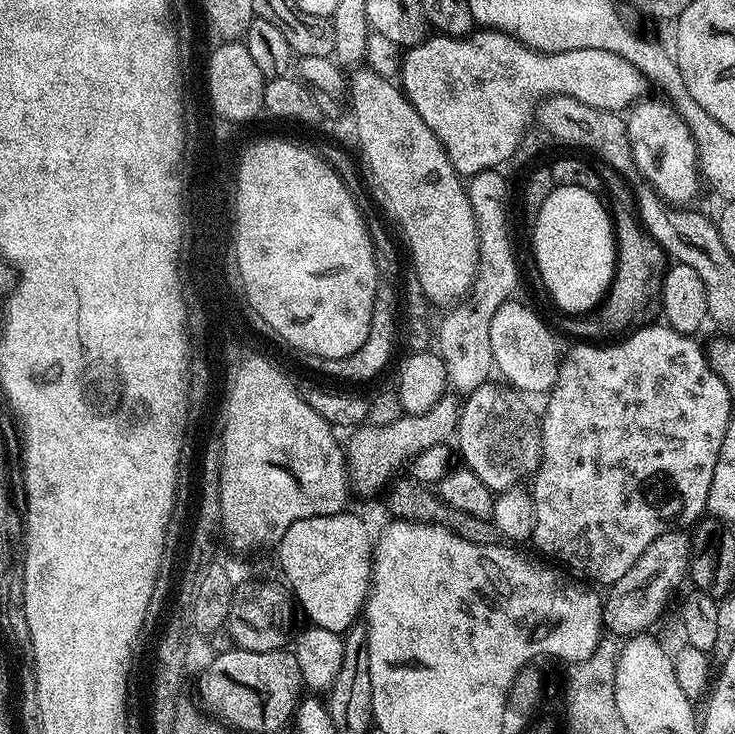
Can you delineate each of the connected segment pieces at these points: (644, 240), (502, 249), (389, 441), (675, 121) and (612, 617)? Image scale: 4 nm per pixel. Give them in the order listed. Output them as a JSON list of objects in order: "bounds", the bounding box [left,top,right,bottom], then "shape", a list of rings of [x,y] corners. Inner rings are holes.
[{"bounds":[564,167,666,342],"shape":[[[605,167],[602,175],[603,191],[608,192],[609,196],[607,199],[610,201],[610,215],[616,241],[616,271],[612,273],[612,285],[608,287],[608,294],[599,307],[591,314],[565,319],[568,321],[564,324],[570,335],[580,336],[576,338],[583,338],[588,342],[604,342],[635,329],[643,321],[640,319],[651,310],[652,304],[654,308],[659,301],[666,271],[664,247],[641,224],[633,185],[613,168]]]},{"bounds":[434,170,520,398],"shape":[[[500,170],[479,172],[467,181],[468,201],[474,210],[480,243],[476,281],[472,283],[472,291],[463,300],[449,307],[452,309],[445,314],[440,333],[437,331],[434,336],[438,355],[444,359],[448,383],[453,389],[456,387],[455,391],[464,398],[474,390],[485,387],[489,383],[488,375],[493,375],[490,322],[496,311],[509,303],[511,296],[508,295],[515,290],[520,280],[520,272],[516,269],[516,252],[512,249],[512,236],[508,233],[508,184],[502,173]]]},{"bounds":[346,396,460,496],"shape":[[[445,396],[430,410],[422,414],[409,416],[402,414],[394,422],[385,424],[363,423],[351,429],[352,436],[346,440],[346,469],[348,482],[353,493],[360,496],[372,496],[375,492],[383,493],[401,475],[400,472],[409,467],[422,450],[430,450],[430,446],[448,444],[457,435],[460,422],[460,409],[457,397]]]},{"bounds":[626,100,702,206],"shape":[[[647,100],[637,103],[626,116],[634,160],[641,177],[652,184],[667,203],[673,206],[687,205],[702,185],[692,131],[686,126],[686,122],[682,122],[671,103],[659,104],[656,100]]]},{"bounds":[604,529,691,638],"shape":[[[679,529],[663,532],[646,550],[638,561],[626,570],[618,581],[609,585],[604,605],[604,625],[608,630],[627,638],[645,633],[664,612],[674,590],[687,579],[691,560],[691,535]],[[684,532],[684,533],[683,533]]]}]

